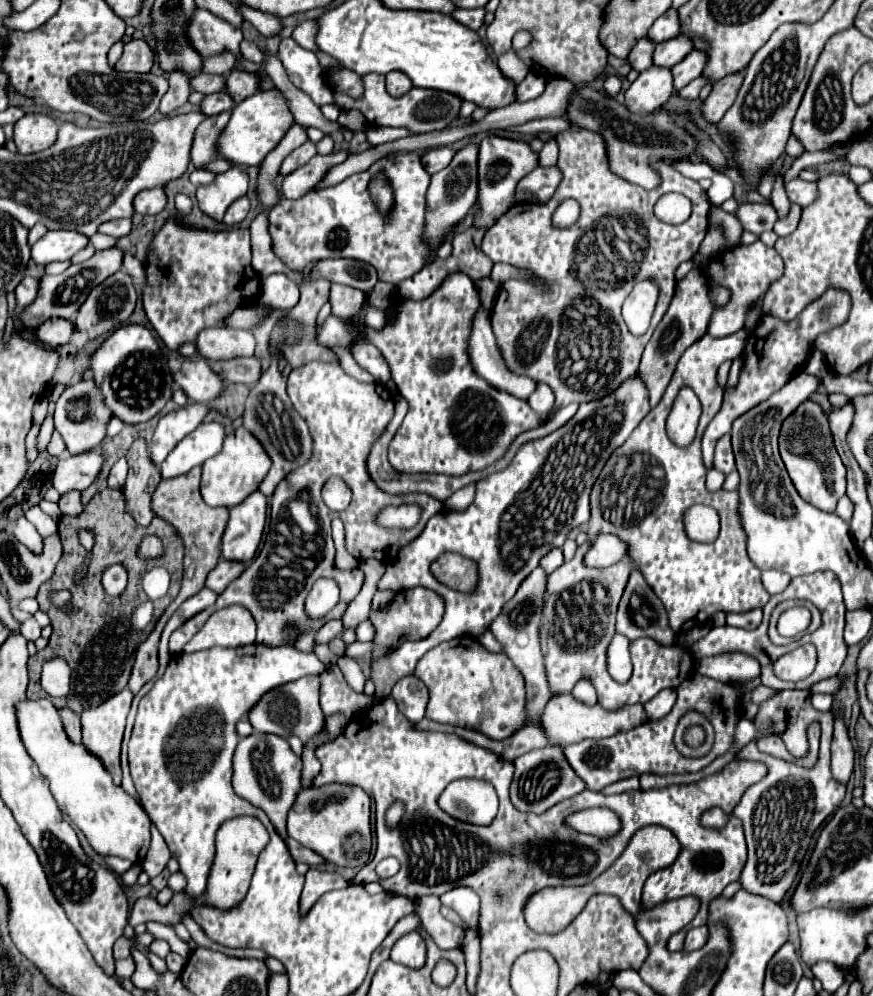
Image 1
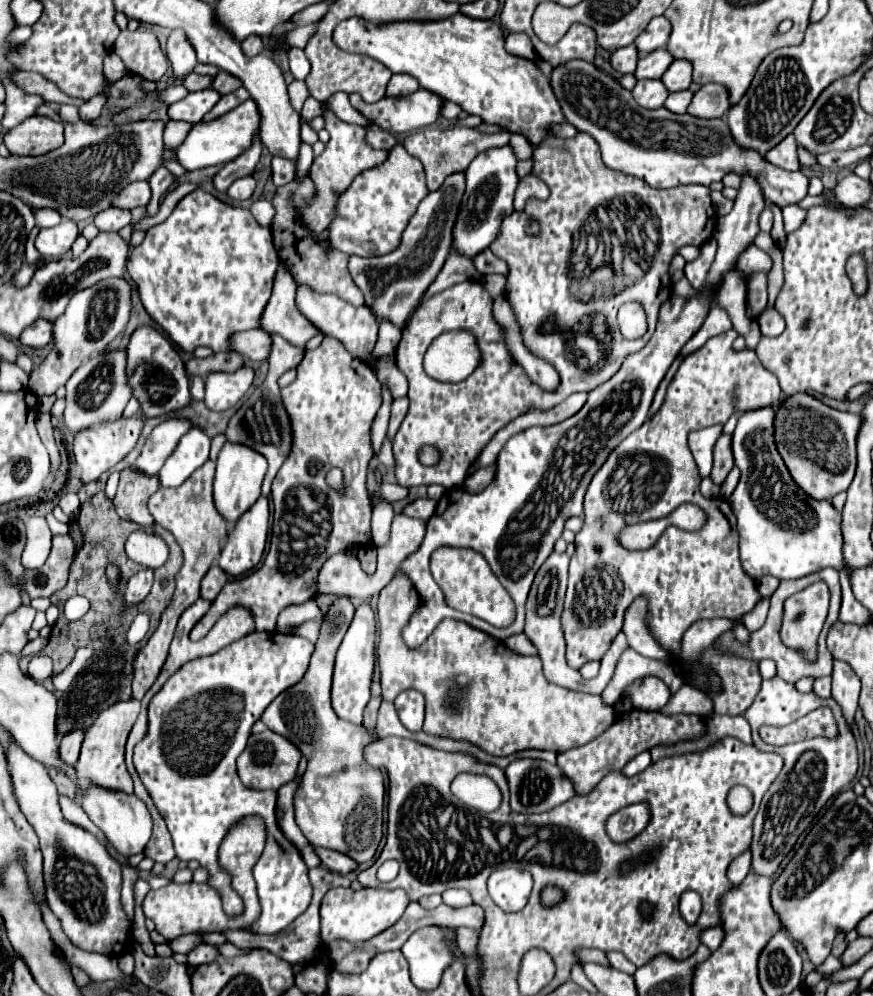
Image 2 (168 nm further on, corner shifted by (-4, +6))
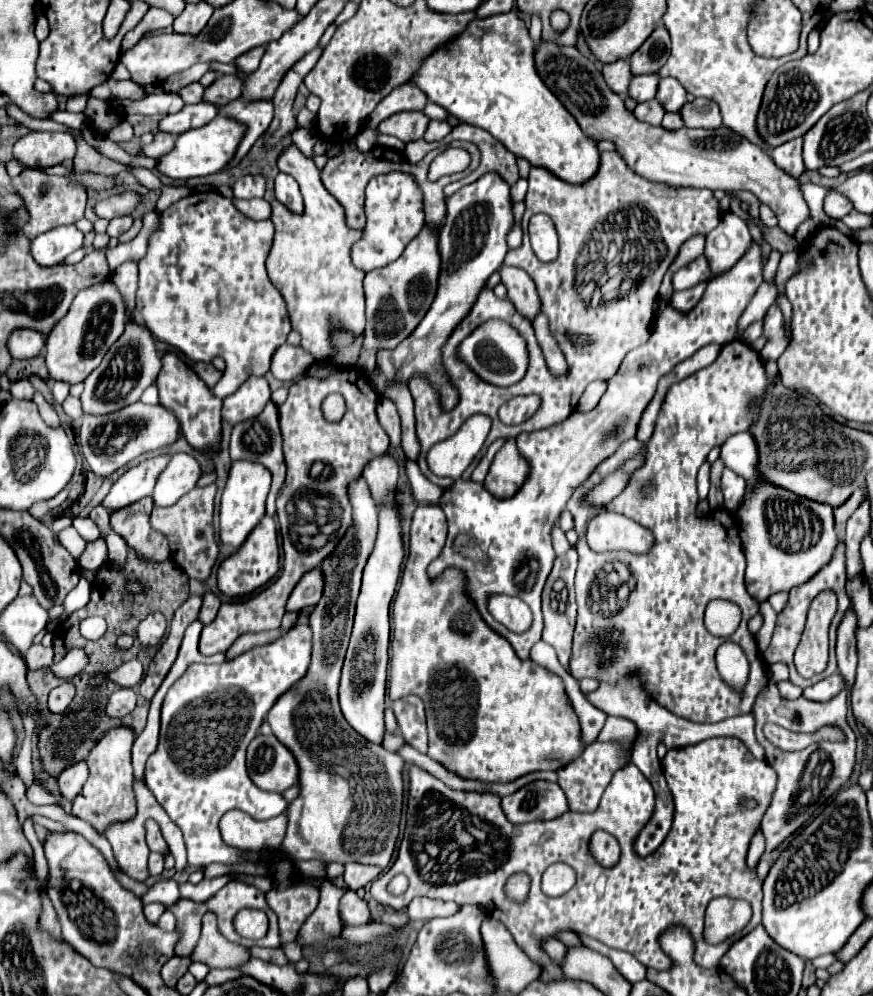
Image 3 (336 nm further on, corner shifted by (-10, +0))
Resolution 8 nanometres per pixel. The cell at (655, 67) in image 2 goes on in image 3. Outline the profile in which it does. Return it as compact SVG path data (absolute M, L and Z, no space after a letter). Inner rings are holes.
M658 74L634 76L632 82L630 82L630 88L628 88L628 96L634 98L636 102L652 100L654 94L656 94L656 88L658 88L658 80L660 80Z

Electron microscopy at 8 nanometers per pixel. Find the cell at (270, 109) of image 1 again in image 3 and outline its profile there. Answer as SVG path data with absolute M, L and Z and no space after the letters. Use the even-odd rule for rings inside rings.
M218 114L210 124L204 124L202 128L194 128L190 132L178 134L174 148L166 152L166 156L158 158L156 170L172 180L190 180L190 178L202 178L202 176L216 174L234 158L236 148L242 140L242 132L244 132L242 124Z

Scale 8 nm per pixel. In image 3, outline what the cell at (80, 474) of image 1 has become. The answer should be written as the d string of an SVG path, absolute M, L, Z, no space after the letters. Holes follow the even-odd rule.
M134 402L114 414L84 416L80 428L80 450L98 476L110 476L114 470L128 464L130 460L146 452L166 448L174 444L178 438L180 438L180 424L170 410L162 408L160 404L150 406Z

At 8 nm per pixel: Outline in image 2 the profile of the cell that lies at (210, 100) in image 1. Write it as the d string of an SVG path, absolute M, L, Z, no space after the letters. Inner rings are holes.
M214 88L200 90L200 92L190 92L184 100L170 104L168 116L172 120L186 120L186 122L200 122L204 114L208 114L214 104L220 100L220 94Z

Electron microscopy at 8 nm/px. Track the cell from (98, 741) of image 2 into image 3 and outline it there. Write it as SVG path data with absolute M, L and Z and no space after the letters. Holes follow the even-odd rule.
M114 728L110 730L90 752L88 756L88 780L82 792L72 802L72 816L94 826L98 834L104 834L112 824L132 820L136 816L136 800L132 792L131 749L134 742L134 732L130 728Z

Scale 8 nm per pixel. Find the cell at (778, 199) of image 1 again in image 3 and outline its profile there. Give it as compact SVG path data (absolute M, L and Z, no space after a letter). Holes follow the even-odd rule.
M794 138L786 144L780 144L778 148L774 148L770 152L770 156L778 168L786 170L788 174L792 174L796 178L800 174L804 174L804 170L806 170L804 162L802 162L802 138Z

